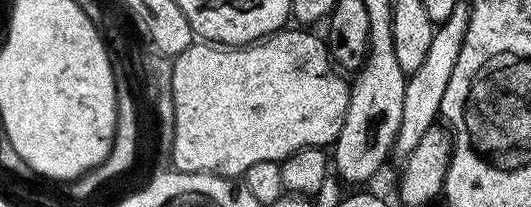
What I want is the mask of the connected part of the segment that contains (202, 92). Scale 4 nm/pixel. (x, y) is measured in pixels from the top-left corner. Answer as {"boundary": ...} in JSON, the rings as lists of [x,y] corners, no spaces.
{"boundary":[[[285,27],[251,45],[225,47],[193,43],[186,51],[175,54],[172,61],[174,127],[170,136],[170,165],[175,172],[213,173],[236,179],[259,161],[282,162],[297,149],[328,147],[335,142],[348,110],[349,82],[344,82],[334,68],[323,36],[315,37],[304,27],[292,28]]]}

